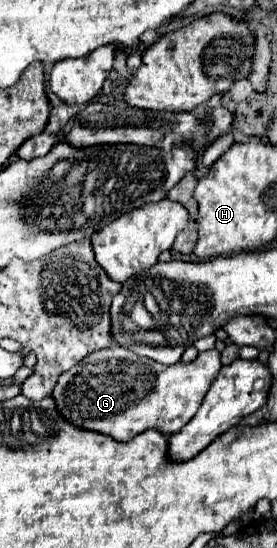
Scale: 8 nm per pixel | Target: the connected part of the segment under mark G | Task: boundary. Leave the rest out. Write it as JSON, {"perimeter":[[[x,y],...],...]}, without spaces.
{"perimeter":[[[123,346],[97,350],[59,376],[53,390],[59,412],[79,428],[107,432],[119,442],[155,428],[163,434],[179,432],[199,410],[215,376],[223,368],[221,352],[207,350],[185,364],[165,366],[151,358],[141,358]]]}

